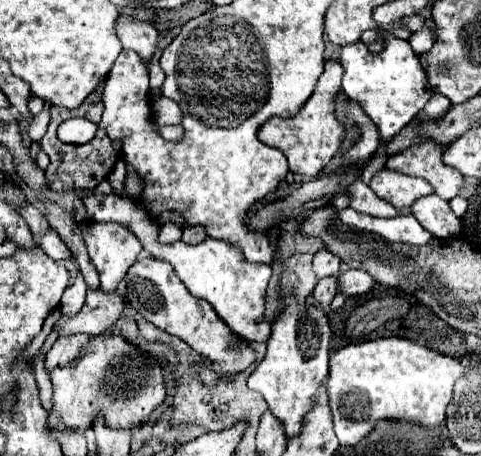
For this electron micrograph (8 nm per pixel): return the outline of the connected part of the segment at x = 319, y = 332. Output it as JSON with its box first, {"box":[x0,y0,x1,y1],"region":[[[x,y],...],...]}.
{"box":[248,269,330,439],"region":[[[286,269],[282,277],[282,301],[284,311],[272,323],[272,335],[268,339],[268,351],[264,361],[248,377],[248,387],[260,391],[270,407],[270,413],[284,425],[286,439],[294,439],[302,433],[306,413],[316,403],[316,393],[328,377],[328,347],[330,347],[330,323],[320,307],[298,305],[294,299],[296,275]]]}

